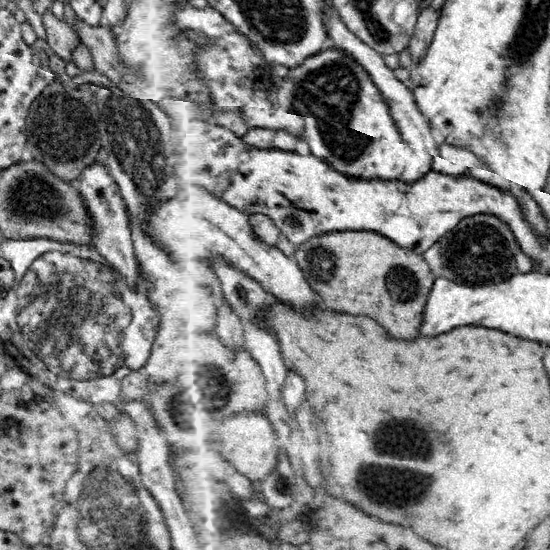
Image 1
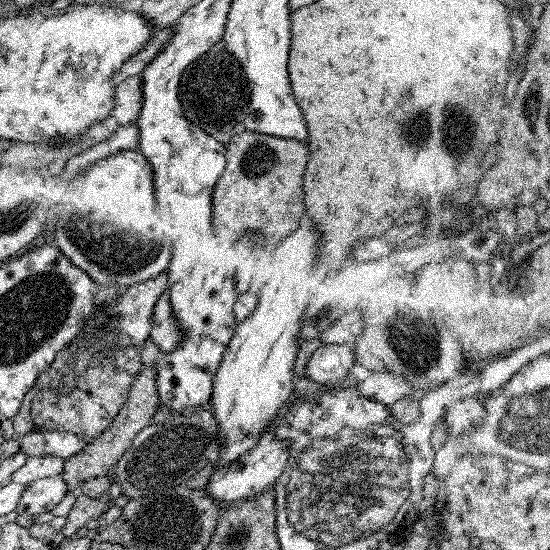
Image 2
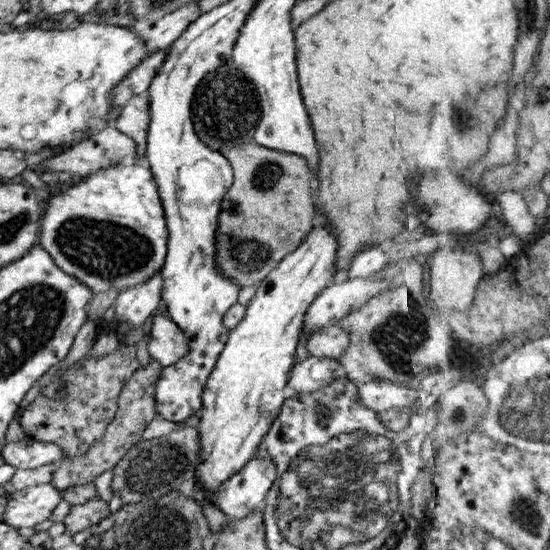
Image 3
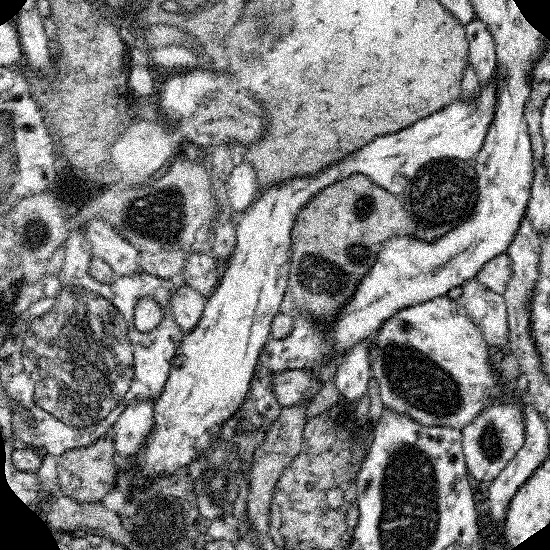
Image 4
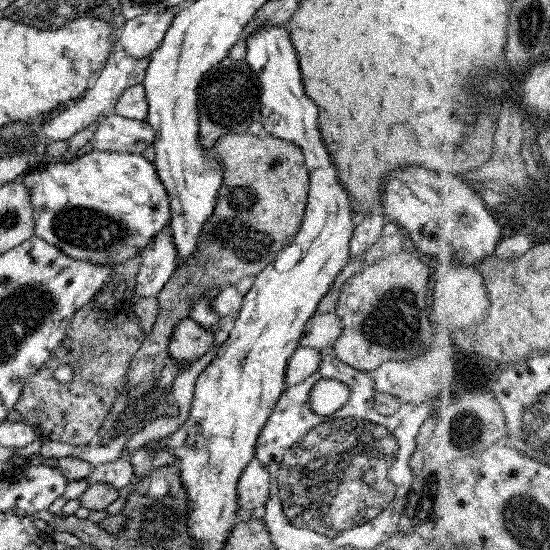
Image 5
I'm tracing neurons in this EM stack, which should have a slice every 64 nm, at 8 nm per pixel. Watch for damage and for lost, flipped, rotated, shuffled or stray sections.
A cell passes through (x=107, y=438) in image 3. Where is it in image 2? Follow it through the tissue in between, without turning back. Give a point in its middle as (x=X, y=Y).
(x=95, y=459)

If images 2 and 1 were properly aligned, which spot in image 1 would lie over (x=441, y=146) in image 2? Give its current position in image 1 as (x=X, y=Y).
(x=384, y=465)

